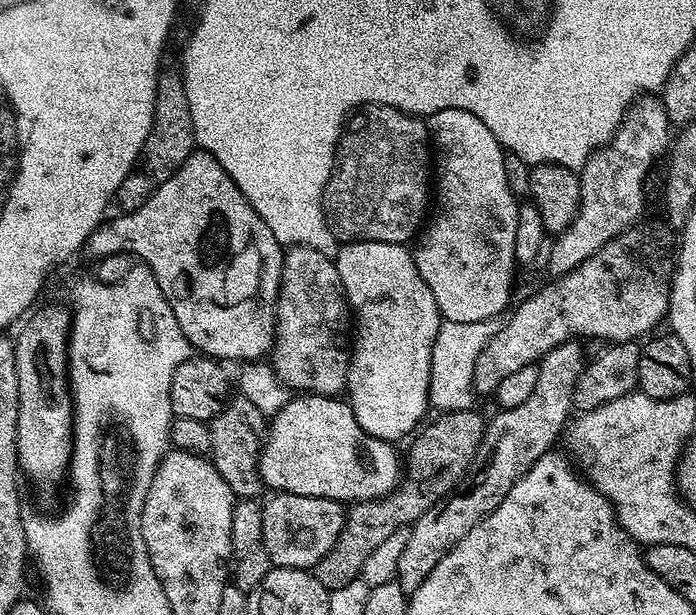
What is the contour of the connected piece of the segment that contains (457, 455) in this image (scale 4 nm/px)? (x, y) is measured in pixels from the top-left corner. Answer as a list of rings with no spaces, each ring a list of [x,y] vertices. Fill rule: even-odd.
[[[467,408],[457,412],[441,412],[435,418],[437,420],[429,419],[419,429],[415,437],[417,440],[409,446],[408,456],[406,452],[406,471],[396,489],[380,500],[361,500],[347,509],[344,529],[342,534],[338,534],[338,542],[326,554],[326,558],[316,563],[314,569],[318,582],[322,582],[322,586],[329,592],[361,579],[366,558],[390,534],[415,524],[418,518],[422,518],[422,514],[426,514],[426,510],[430,510],[430,506],[437,504],[464,479],[484,437],[485,417]]]

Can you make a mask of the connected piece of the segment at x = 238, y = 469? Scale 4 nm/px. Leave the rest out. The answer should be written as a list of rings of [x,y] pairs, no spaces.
[[[233,395],[222,411],[208,424],[210,430],[210,459],[212,465],[226,478],[226,486],[238,498],[256,498],[262,492],[262,481],[258,461],[260,449],[264,447],[264,438],[269,421],[246,397]]]

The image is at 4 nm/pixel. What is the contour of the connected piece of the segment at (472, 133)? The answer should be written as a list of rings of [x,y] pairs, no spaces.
[[[453,108],[438,110],[432,116],[427,117],[426,123],[430,137],[430,148],[434,153],[434,208],[436,204],[436,213],[433,216],[431,213],[426,227],[419,233],[418,243],[415,245],[417,248],[414,248],[418,274],[422,274],[426,286],[430,286],[430,294],[434,294],[434,302],[444,320],[450,322],[482,322],[483,320],[497,319],[501,315],[499,312],[512,300],[512,279],[515,278],[516,271],[518,271],[516,255],[514,254],[518,197],[510,190],[510,182],[506,182],[505,149],[501,148],[498,138],[494,138],[494,134],[490,134],[486,122],[474,118],[474,114],[470,114],[470,110],[454,110]]]

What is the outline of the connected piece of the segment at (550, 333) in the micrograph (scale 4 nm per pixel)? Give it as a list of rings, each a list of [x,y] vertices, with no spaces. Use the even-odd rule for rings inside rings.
[[[637,222],[606,242],[606,246],[586,258],[582,266],[570,270],[564,276],[549,279],[545,288],[538,289],[513,312],[508,321],[505,319],[494,338],[486,342],[486,350],[478,354],[478,362],[474,365],[473,393],[480,395],[481,392],[482,395],[491,397],[509,374],[522,370],[522,366],[536,364],[543,356],[550,354],[554,346],[562,346],[568,340],[589,336],[592,340],[604,340],[603,342],[636,342],[641,339],[639,336],[647,337],[656,330],[651,328],[658,327],[660,323],[663,325],[672,293],[674,233],[667,223],[644,223]]]

